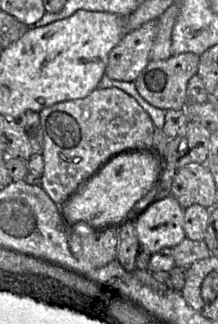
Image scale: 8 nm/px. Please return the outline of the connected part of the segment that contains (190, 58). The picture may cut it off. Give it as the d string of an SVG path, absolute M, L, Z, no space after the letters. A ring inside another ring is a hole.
M185 52L163 60L150 60L134 81L138 93L163 110L184 109L187 85L198 73L199 56Z

